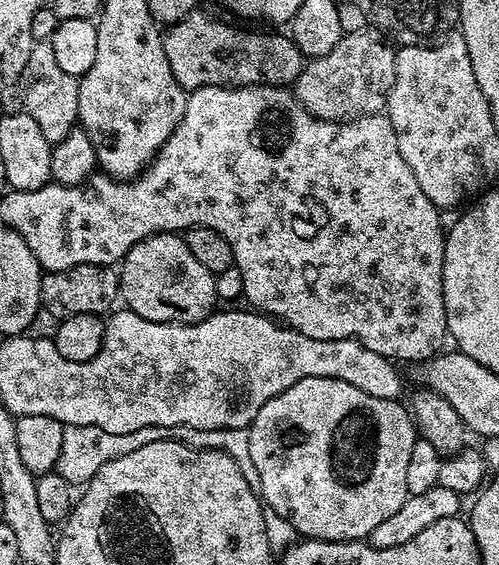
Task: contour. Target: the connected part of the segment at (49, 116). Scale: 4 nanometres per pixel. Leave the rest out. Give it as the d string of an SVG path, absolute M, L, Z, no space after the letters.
M35 43L20 77L21 107L36 122L36 126L40 126L41 133L51 146L68 138L68 134L78 124L78 81L79 77L64 74L64 70L60 70L50 43Z

